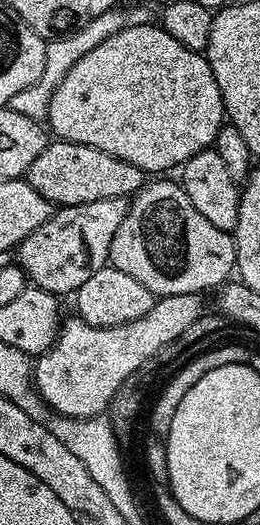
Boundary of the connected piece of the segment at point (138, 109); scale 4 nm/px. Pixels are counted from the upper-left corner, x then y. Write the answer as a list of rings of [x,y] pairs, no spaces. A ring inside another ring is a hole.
[[[156,22],[125,28],[80,57],[53,91],[47,116],[48,130],[58,140],[103,149],[146,173],[169,173],[195,153],[212,148],[225,122],[223,97],[204,54],[179,45]]]

